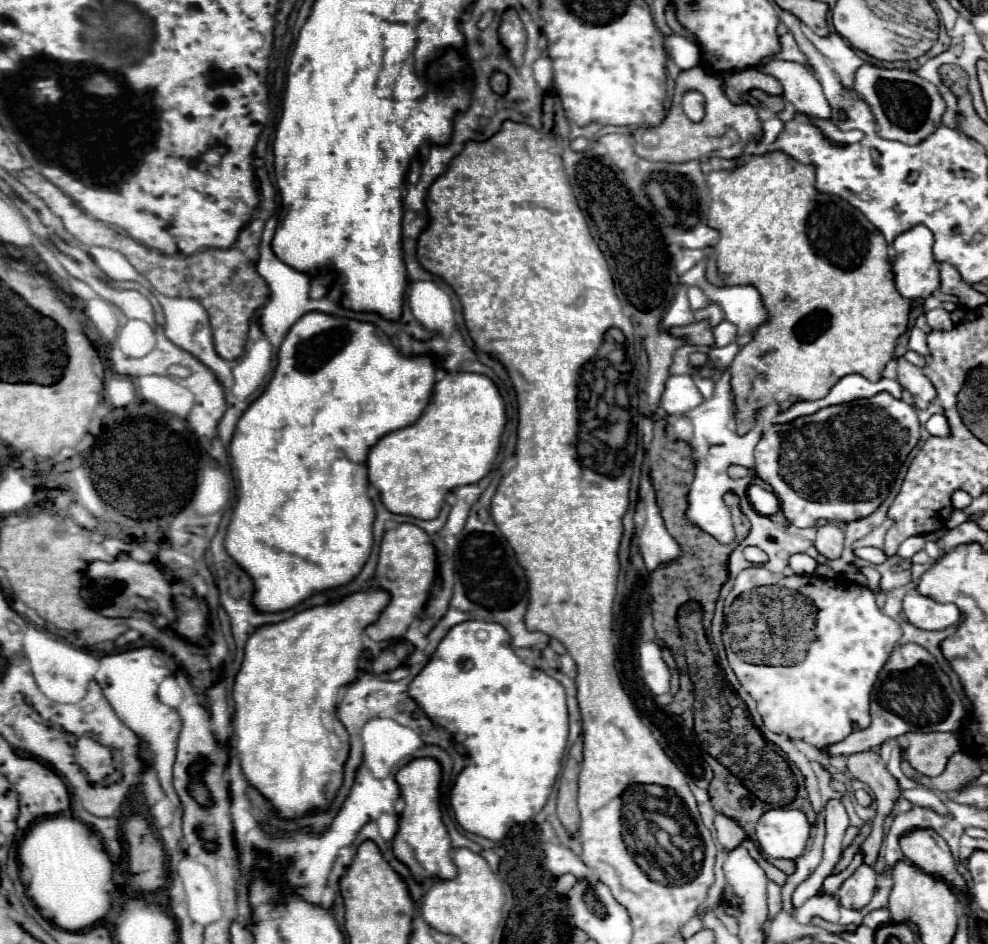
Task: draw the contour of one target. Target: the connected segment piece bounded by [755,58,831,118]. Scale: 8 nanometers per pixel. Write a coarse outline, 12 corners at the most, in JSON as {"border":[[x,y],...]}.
{"border":[[771,58],[755,66],[783,84],[809,118],[829,118],[821,84],[805,64]]}

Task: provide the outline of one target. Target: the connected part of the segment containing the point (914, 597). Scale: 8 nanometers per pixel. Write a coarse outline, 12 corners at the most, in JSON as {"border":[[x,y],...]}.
{"border":[[915,590],[903,614],[915,628],[945,630],[961,618],[955,604],[939,604]]}

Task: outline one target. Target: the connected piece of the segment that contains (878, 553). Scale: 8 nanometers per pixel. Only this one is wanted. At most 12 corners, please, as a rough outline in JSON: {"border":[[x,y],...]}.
{"border":[[857,548],[855,556],[871,564],[887,560],[883,548]]}

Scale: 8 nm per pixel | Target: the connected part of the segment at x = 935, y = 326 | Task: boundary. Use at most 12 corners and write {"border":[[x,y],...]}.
{"border":[[933,308],[927,316],[932,330],[951,330],[949,312]]}

